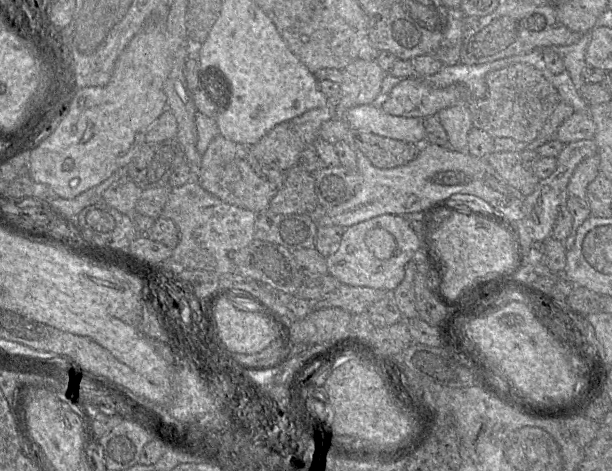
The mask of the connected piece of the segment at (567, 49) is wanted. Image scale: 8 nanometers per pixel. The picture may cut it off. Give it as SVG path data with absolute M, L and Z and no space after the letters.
M591 32L583 34L581 38L572 45L555 47L555 52L564 62L565 70L569 72L578 92L586 83L584 71L587 68L586 51L590 41Z

